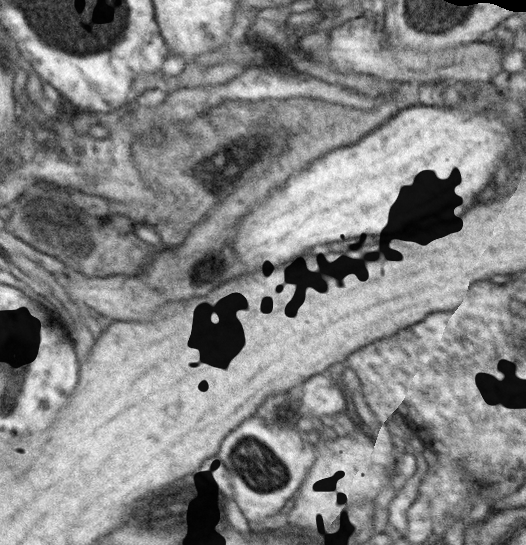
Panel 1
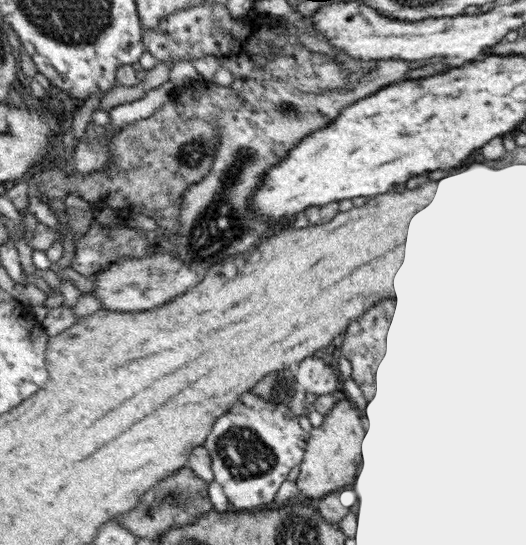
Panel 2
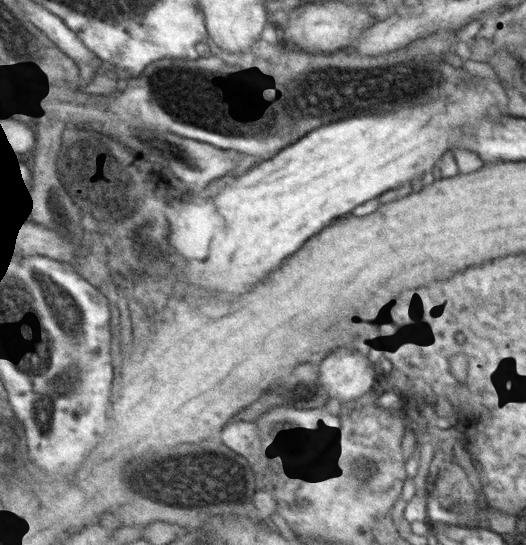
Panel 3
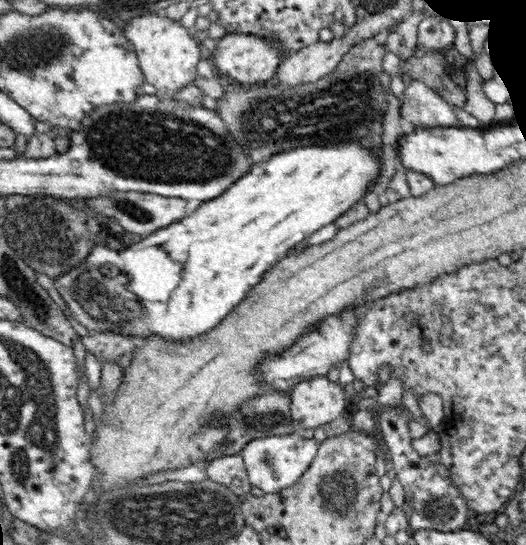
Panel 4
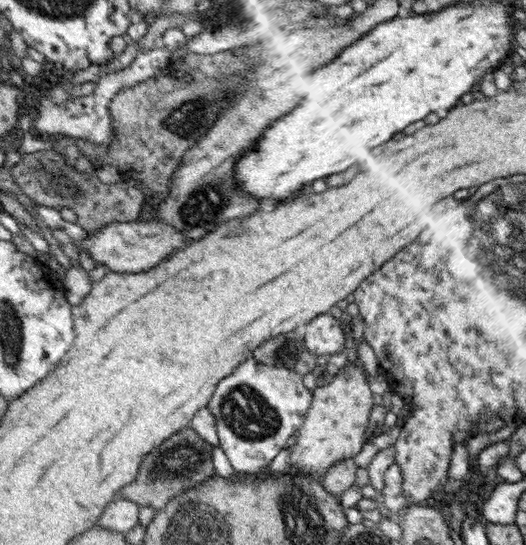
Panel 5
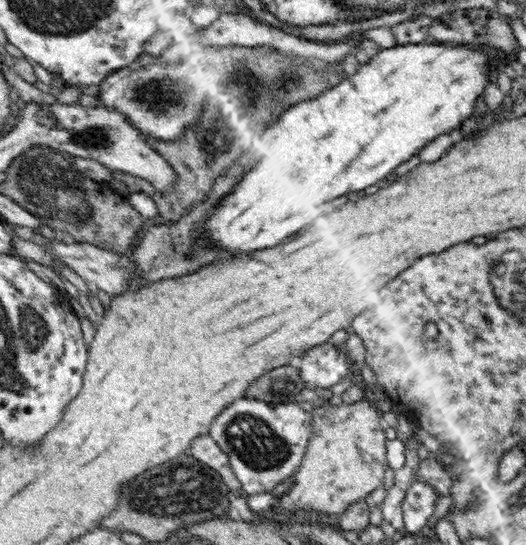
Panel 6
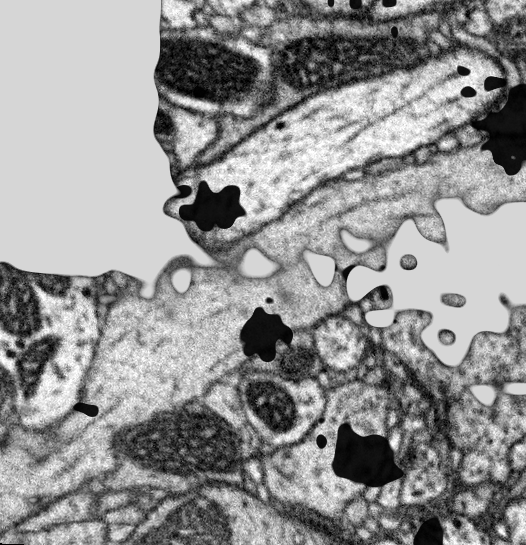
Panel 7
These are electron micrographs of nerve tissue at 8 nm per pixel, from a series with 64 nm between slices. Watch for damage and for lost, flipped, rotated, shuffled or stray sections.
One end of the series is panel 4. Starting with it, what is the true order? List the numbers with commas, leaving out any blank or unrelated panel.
4, 3, 7, 6, 1, 5, 2

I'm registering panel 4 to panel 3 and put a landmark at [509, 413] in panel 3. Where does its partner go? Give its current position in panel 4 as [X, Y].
[481, 415]

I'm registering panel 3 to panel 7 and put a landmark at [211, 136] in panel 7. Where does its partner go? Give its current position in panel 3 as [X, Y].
[220, 166]

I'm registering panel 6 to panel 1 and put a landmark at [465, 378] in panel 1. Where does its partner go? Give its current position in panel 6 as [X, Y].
[438, 340]

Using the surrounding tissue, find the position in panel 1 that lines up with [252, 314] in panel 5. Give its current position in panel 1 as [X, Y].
[253, 368]

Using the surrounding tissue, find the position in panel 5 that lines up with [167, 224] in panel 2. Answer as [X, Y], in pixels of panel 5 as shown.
[161, 186]

